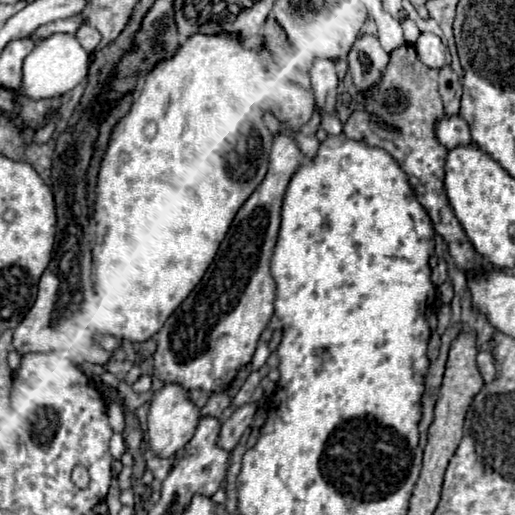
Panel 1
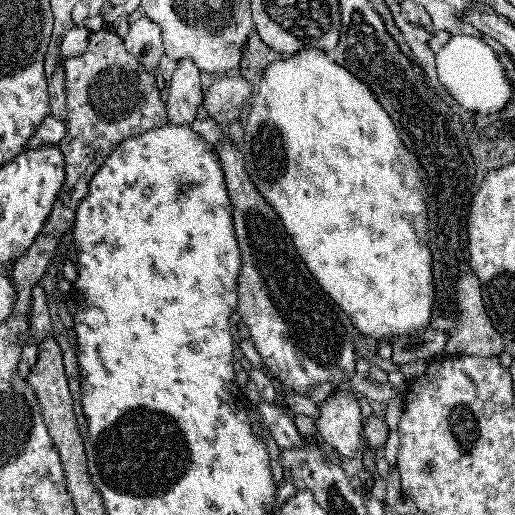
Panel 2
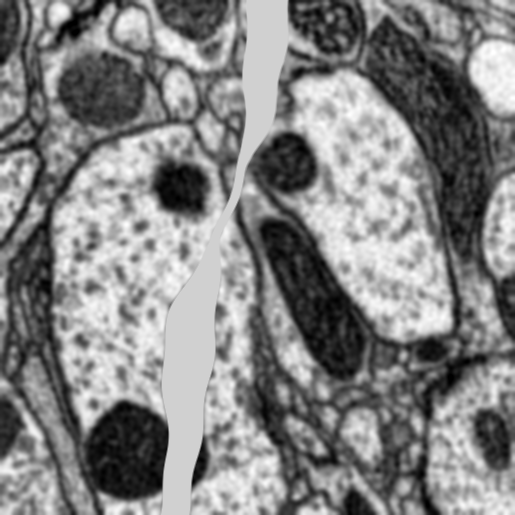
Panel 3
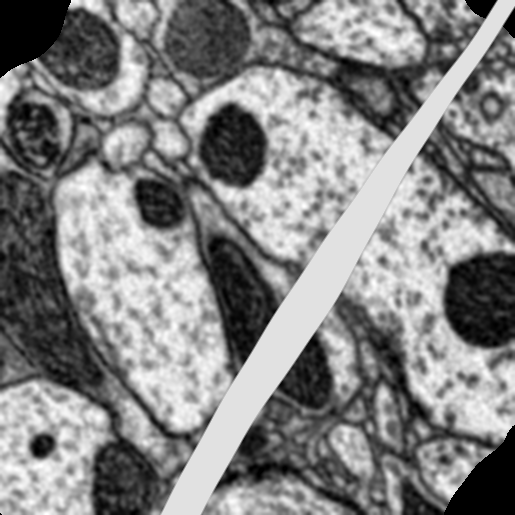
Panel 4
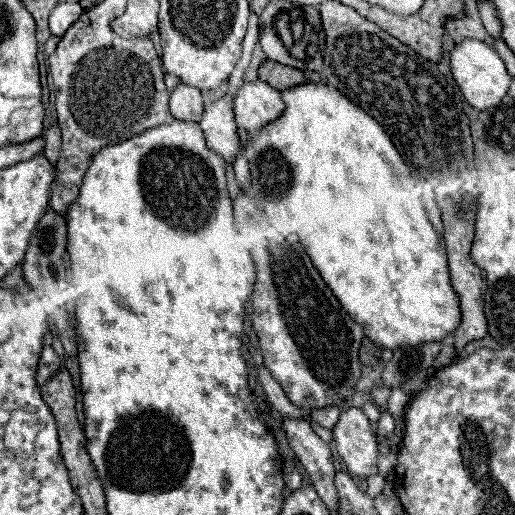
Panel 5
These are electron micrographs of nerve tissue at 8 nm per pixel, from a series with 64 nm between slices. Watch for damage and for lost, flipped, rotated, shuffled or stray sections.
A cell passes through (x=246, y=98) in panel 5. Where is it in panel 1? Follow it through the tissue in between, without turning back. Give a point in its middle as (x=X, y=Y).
(x=291, y=105)

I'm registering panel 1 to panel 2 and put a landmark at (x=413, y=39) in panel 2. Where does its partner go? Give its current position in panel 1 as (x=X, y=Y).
(x=107, y=32)

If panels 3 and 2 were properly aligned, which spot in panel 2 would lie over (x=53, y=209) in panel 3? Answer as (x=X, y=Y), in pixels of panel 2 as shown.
(x=77, y=213)

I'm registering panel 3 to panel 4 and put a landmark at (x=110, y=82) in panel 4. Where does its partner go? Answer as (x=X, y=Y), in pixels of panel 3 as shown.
(x=200, y=44)

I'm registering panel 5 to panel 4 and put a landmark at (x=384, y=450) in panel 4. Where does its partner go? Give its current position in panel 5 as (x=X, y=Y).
(x=333, y=463)

